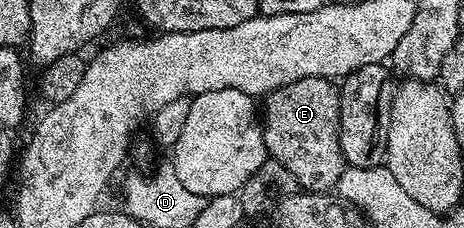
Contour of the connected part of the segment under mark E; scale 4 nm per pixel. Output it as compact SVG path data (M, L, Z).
M305 77L304 79L296 79L296 83L288 83L279 89L273 89L270 93L265 94L264 102L266 101L266 109L264 105L264 112L261 114L260 120L262 122L262 138L266 144L267 154L271 158L279 161L284 168L290 173L293 184L299 190L308 193L330 193L331 190L337 186L342 174L346 172L348 166L346 160L342 157L340 151L340 89L337 84L329 77Z

